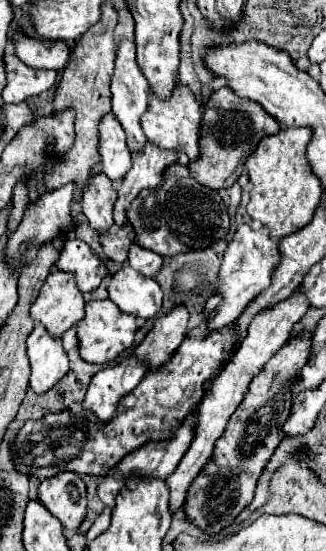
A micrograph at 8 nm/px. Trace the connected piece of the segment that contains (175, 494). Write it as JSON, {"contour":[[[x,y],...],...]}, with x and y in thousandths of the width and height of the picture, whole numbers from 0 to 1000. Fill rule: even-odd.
{"contour":[[[896,532],[890,543],[840,554],[834,561],[798,564],[779,583],[761,593],[761,608],[742,619],[742,626],[724,633],[724,641],[706,648],[706,655],[681,666],[681,673],[663,681],[656,695],[650,695],[650,710],[620,724],[620,731],[607,735],[607,753],[601,753],[601,793],[583,808],[583,815],[571,819],[571,826],[558,829],[552,844],[540,848],[540,855],[509,869],[515,884],[521,884],[521,927],[546,927],[564,913],[571,891],[583,884],[583,877],[595,873],[595,866],[613,858],[613,851],[644,837],[650,829],[650,815],[663,797],[687,786],[687,775],[706,760],[706,753],[724,746],[724,739],[736,735],[736,728],[748,724],[748,710],[761,710],[761,699],[773,691],[773,684],[804,673],[804,666],[822,659],[822,652],[877,626],[890,601],[902,593],[902,586],[920,583],[920,575],[945,564],[945,546],[933,535]]]}

